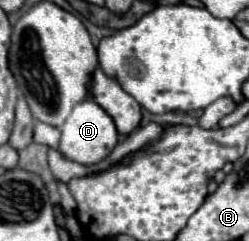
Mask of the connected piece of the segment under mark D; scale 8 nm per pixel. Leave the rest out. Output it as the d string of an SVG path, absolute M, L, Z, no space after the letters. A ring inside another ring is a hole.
M94 101L78 103L62 125L60 153L70 161L76 161L76 163L82 163L82 165L98 163L112 153L116 143L118 143L118 131L116 131L112 117Z

